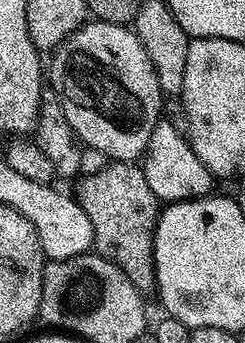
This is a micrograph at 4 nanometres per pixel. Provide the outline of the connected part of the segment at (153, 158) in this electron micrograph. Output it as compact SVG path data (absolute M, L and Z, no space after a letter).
M162 119L154 127L150 135L147 147L142 154L142 168L146 175L146 183L150 183L150 191L154 191L157 201L161 203L171 203L174 201L195 201L197 197L206 197L213 192L212 184L214 178L210 170L194 155L192 143L187 136L176 125L171 125L168 119Z

